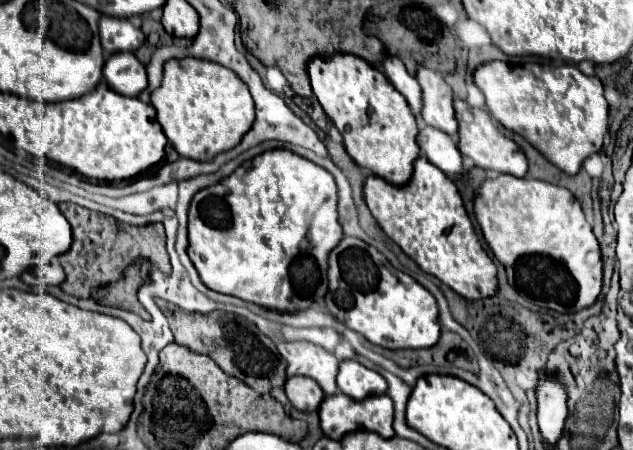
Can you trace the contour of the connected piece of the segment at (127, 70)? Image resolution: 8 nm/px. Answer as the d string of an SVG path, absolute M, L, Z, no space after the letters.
M112 54L104 64L104 82L118 94L138 96L146 86L146 68L134 54Z

